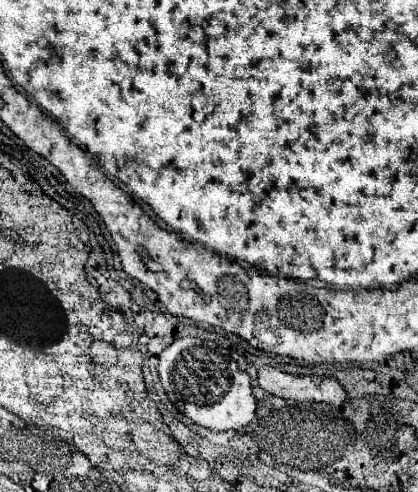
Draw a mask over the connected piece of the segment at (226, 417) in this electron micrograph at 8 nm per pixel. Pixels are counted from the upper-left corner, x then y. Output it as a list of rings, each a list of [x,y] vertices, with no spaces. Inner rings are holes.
[[[195,337],[175,339],[159,357],[159,379],[169,399],[177,409],[189,417],[193,423],[215,429],[241,429],[255,419],[257,401],[253,397],[251,379],[245,371],[239,369],[237,361],[229,355],[219,355],[209,351],[203,341]]]

